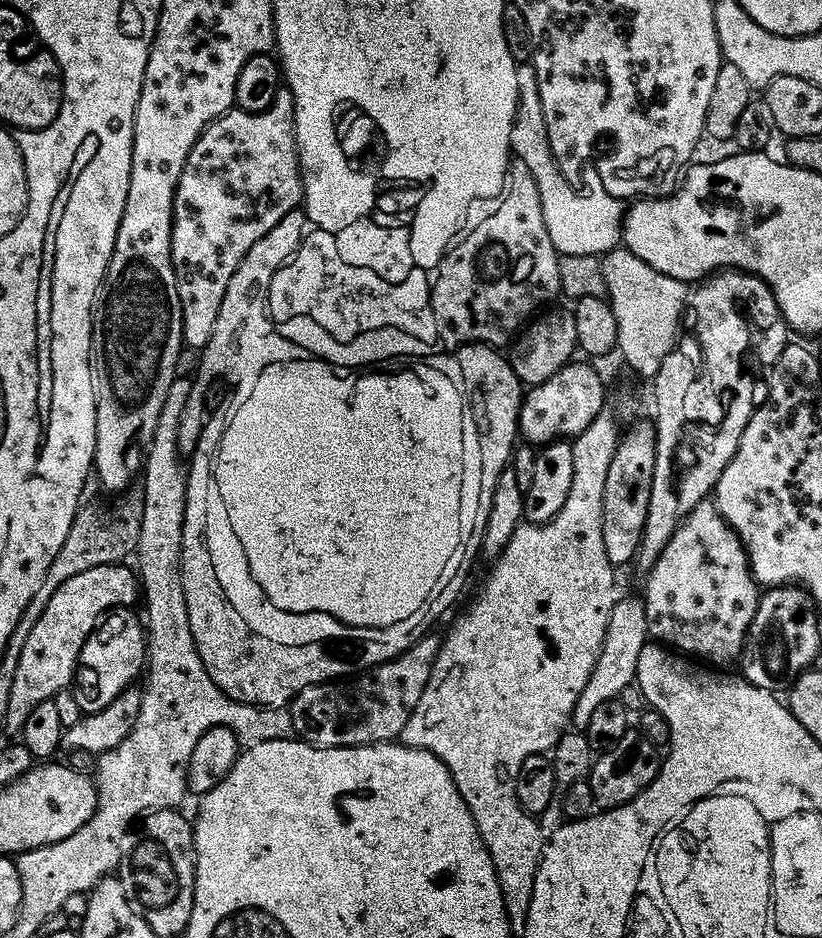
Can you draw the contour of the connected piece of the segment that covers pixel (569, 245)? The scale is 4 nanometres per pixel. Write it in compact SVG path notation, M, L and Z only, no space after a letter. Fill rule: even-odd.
M547 139L520 140L514 144L514 152L519 160L526 162L531 172L537 174L536 185L540 195L540 209L550 242L560 256L590 255L597 258L611 252L618 244L618 212L616 200L608 192L579 192L573 181L567 180L562 170L557 168L556 159ZM552 172L552 176L543 176Z

